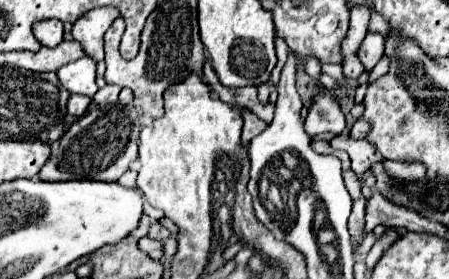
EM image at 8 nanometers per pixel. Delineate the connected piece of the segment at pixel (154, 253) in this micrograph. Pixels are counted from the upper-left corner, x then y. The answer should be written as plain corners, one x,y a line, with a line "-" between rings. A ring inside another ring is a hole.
142,238
140,240
140,250
144,250
152,260
160,260
162,258
162,242
158,242
158,240

